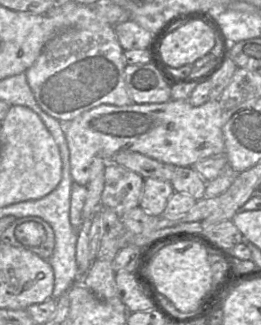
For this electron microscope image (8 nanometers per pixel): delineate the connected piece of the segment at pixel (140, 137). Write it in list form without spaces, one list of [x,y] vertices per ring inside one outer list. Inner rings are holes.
[[[170,99],[165,103],[152,103],[152,104],[138,104],[131,103],[129,105],[124,106],[116,106],[116,105],[108,105],[103,104],[99,105],[93,109],[90,109],[76,118],[69,121],[60,121],[64,125],[64,132],[66,136],[66,141],[69,149],[69,159],[70,159],[70,174],[73,182],[75,184],[84,185],[89,181],[90,178],[90,168],[93,161],[96,158],[101,158],[106,162],[111,162],[112,157],[119,152],[137,152],[152,159],[155,159],[159,162],[174,165],[177,167],[193,167],[199,161],[218,156],[220,154],[224,154],[224,134],[223,134],[223,126],[224,126],[224,109],[222,107],[220,100],[209,100],[205,104],[201,106],[194,106],[188,100],[175,100]]]

